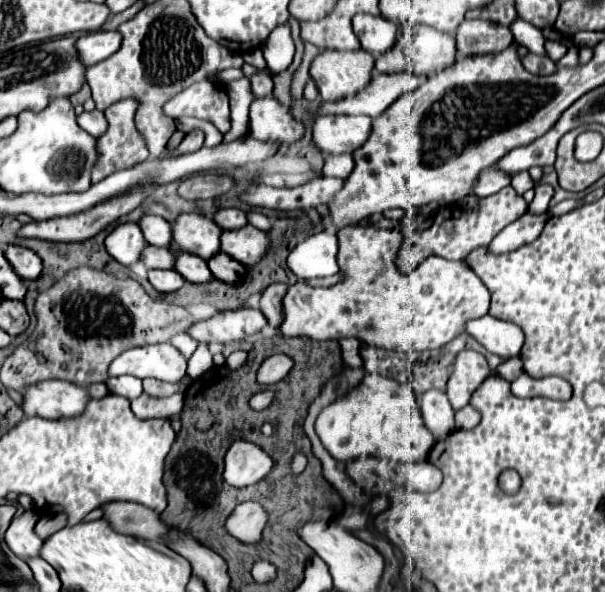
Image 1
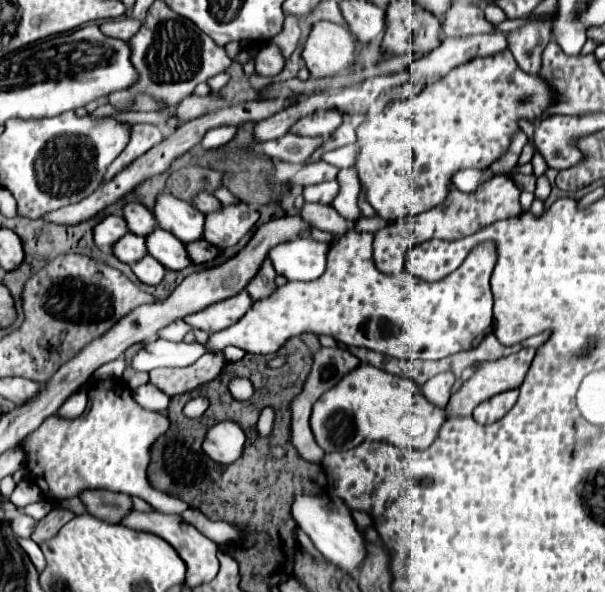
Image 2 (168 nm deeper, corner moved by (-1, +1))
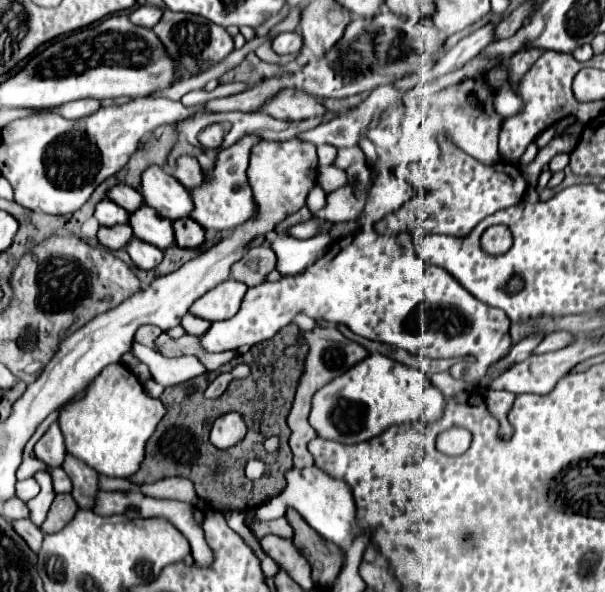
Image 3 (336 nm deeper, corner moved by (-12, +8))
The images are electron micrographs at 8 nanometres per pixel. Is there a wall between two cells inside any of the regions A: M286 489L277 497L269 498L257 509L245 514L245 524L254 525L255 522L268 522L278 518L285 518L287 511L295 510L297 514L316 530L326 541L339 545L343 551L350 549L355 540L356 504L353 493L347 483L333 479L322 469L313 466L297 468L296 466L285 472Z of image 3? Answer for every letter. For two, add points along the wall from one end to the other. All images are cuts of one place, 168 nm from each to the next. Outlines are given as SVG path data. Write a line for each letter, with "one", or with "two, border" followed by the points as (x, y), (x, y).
A: one

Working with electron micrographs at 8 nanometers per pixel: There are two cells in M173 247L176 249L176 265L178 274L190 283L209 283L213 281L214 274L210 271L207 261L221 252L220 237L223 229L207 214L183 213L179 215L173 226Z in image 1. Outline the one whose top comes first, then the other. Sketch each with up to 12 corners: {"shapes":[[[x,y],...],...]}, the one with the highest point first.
{"shapes":[[[183,213],[176,251],[206,262],[221,252],[223,229],[207,214]],[[176,251],[178,274],[190,283],[209,283],[214,274],[197,255]]]}

